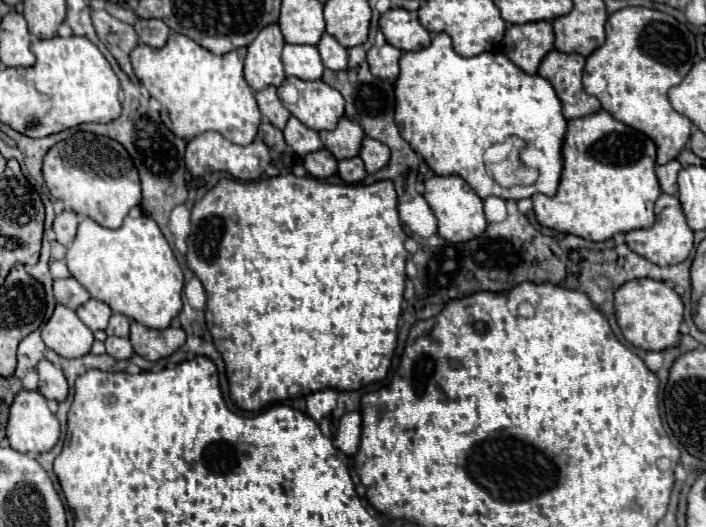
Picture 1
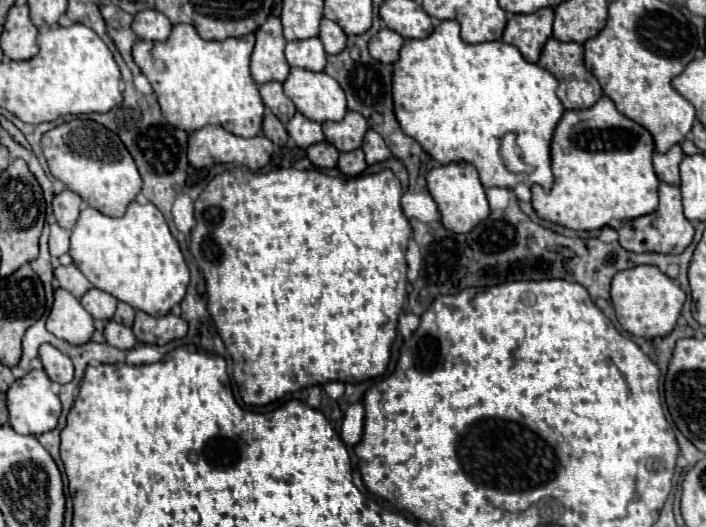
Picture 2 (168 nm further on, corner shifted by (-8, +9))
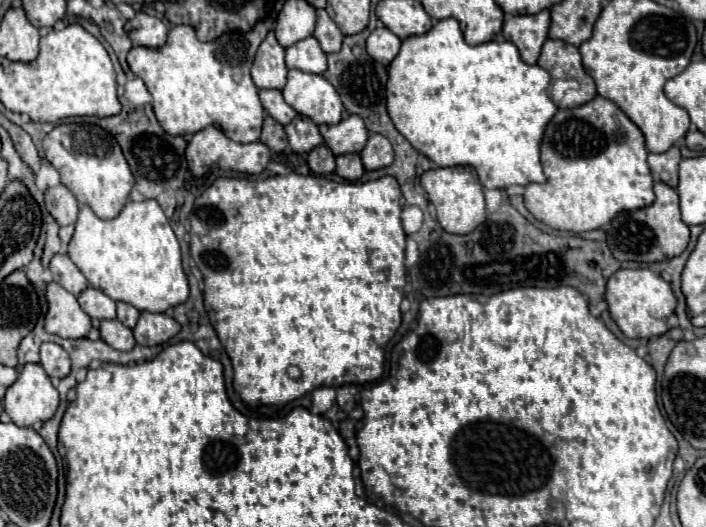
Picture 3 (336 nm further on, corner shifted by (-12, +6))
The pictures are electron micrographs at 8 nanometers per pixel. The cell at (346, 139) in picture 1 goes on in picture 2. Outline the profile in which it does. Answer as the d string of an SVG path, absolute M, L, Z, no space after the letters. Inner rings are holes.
M348 112L340 122L324 122L322 130L326 140L338 152L350 152L362 146L364 134L368 130L368 122L362 114Z

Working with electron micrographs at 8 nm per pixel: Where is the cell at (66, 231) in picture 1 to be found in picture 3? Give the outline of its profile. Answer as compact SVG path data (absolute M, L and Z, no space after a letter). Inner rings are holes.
M56 185L56 187L46 189L44 201L46 201L46 207L52 213L52 217L58 221L58 225L76 223L78 201L64 185Z

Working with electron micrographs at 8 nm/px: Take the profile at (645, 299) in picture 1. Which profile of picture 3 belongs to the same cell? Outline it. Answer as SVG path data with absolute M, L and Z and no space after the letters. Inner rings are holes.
M620 269L606 285L606 303L612 319L626 337L650 339L654 335L664 335L668 327L668 317L676 311L676 295L658 273L652 269Z

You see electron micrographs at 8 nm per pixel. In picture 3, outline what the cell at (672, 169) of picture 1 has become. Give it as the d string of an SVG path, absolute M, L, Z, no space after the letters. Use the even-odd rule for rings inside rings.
M670 147L666 153L660 155L648 155L648 165L652 171L654 181L666 183L670 187L678 185L678 165L682 161L682 155L678 151L678 147Z

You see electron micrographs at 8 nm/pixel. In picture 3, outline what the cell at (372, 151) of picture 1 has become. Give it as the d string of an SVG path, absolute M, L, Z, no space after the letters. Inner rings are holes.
M372 133L368 137L368 143L360 155L362 155L362 163L368 171L388 167L394 161L394 151L392 151L390 141L378 133Z

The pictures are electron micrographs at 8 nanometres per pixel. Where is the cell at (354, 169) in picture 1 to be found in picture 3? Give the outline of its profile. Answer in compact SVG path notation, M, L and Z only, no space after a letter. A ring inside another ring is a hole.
M346 153L336 157L336 173L348 181L358 181L364 175L364 165L358 153Z

